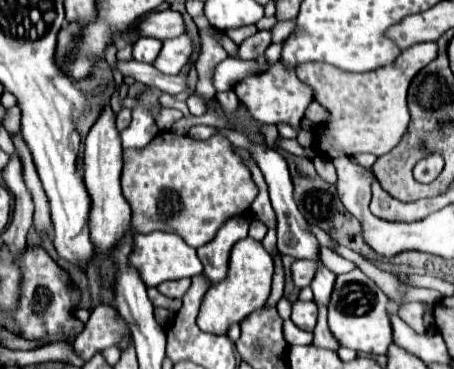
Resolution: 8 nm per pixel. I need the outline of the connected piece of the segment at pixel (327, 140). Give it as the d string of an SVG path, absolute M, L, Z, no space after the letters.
M435 42L415 44L403 50L393 64L363 74L345 72L323 62L301 64L297 68L297 78L313 90L313 100L317 100L329 112L329 118L315 132L317 140L313 144L313 150L323 158L333 160L357 152L371 152L375 156L383 156L391 148L395 148L409 124L409 82L423 66L427 66L427 62L435 58L435 54Z

